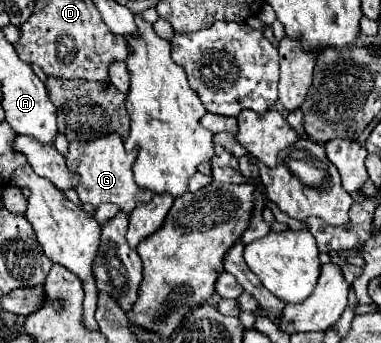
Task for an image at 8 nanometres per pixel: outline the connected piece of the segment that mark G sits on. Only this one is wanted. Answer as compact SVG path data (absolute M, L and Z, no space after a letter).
M109 133L109 135L105 135L101 139L93 139L93 141L69 143L69 151L67 151L65 159L67 159L69 169L73 173L77 173L81 179L75 185L79 201L91 203L93 207L97 207L99 203L115 203L125 213L131 213L137 203L149 203L153 197L153 191L141 189L133 181L131 167L133 167L135 157L137 157L137 151L133 149L131 153L127 153L121 137L117 133Z

